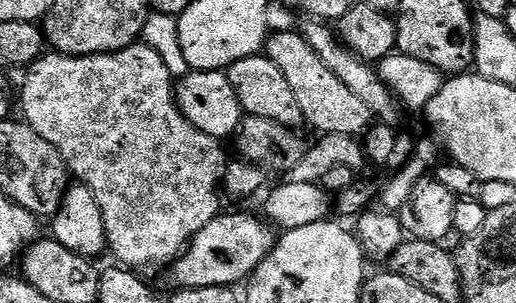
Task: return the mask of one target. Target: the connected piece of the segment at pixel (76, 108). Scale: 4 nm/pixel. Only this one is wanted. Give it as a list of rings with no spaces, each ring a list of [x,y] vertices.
[[[142,41],[133,43],[128,49],[117,51],[111,55],[59,55],[46,53],[41,58],[29,65],[25,72],[26,80],[22,83],[22,115],[21,118],[52,145],[60,153],[60,157],[70,168],[71,176],[79,184],[88,189],[96,197],[96,205],[100,205],[100,213],[104,217],[104,229],[109,250],[114,250],[114,255],[119,264],[130,269],[138,267],[154,267],[157,263],[173,264],[174,260],[186,250],[186,246],[194,240],[196,233],[204,229],[223,210],[223,187],[226,177],[226,164],[228,156],[222,152],[223,144],[219,140],[208,137],[208,133],[200,133],[192,121],[184,117],[178,108],[176,98],[176,79],[170,75],[168,65],[164,63],[156,49],[147,47]]]

